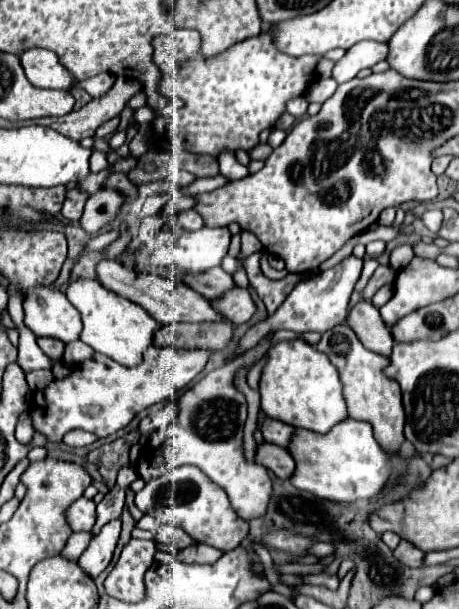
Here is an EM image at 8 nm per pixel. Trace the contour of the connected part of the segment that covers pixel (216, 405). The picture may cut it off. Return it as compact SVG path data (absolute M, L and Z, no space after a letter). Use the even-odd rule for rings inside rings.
M274 333L266 335L254 349L226 363L224 367L208 373L204 379L200 379L192 389L188 389L180 397L180 413L176 421L172 421L172 435L164 441L162 447L158 447L152 455L142 457L142 461L138 463L138 475L142 471L140 477L144 481L156 479L164 471L190 463L200 467L214 483L218 483L226 491L232 503L232 509L244 521L262 517L266 513L270 493L272 493L272 481L268 477L266 467L248 463L244 459L242 429L246 421L246 397L242 391L236 389L234 375L238 369L248 369L256 365L264 357L264 353L270 349L272 337Z

